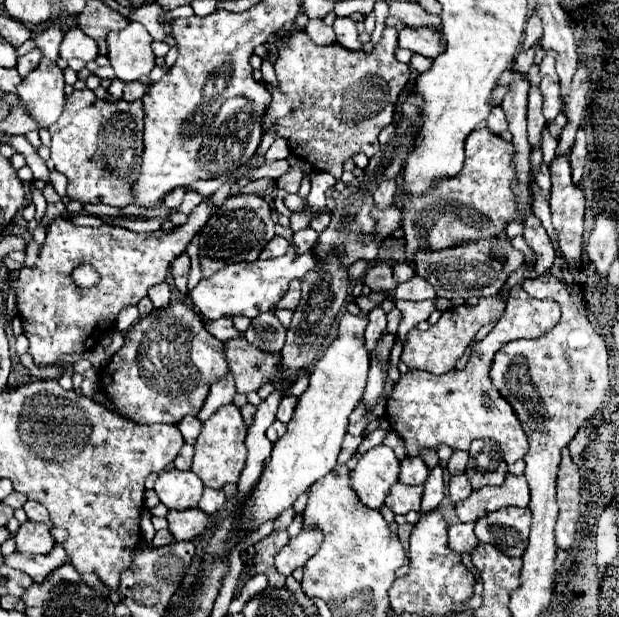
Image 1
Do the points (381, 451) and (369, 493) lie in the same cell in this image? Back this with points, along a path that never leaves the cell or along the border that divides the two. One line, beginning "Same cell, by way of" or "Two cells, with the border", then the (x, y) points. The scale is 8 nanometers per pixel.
Same cell, by way of (371, 480)

